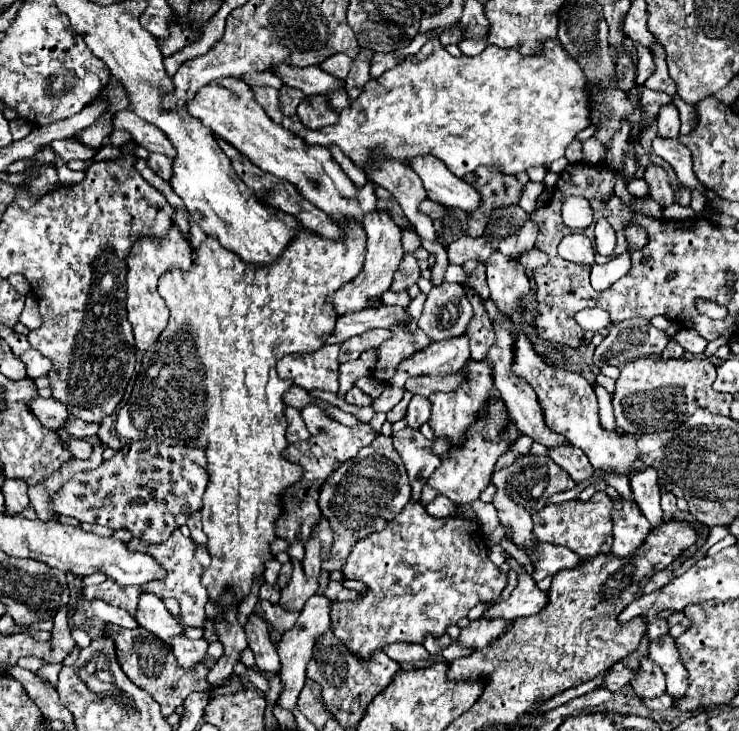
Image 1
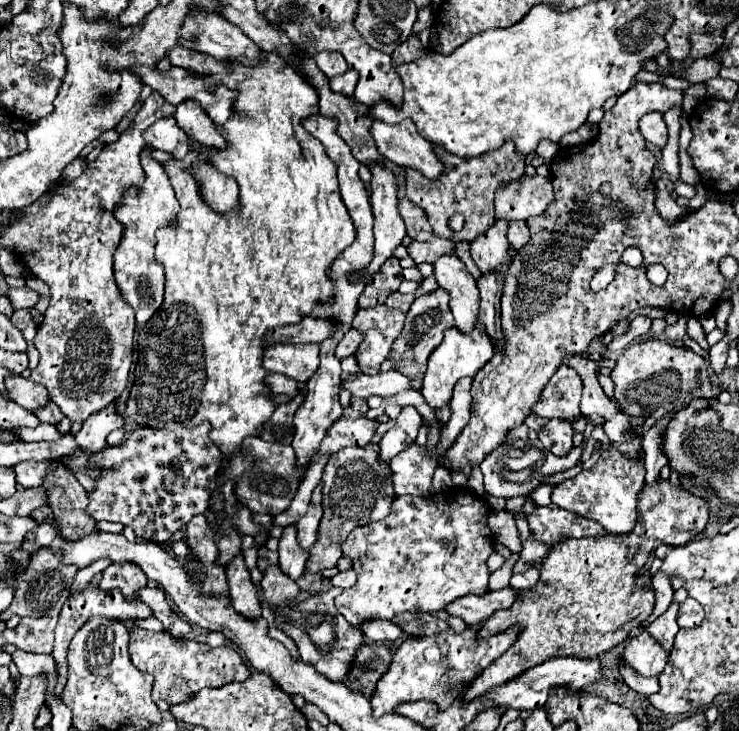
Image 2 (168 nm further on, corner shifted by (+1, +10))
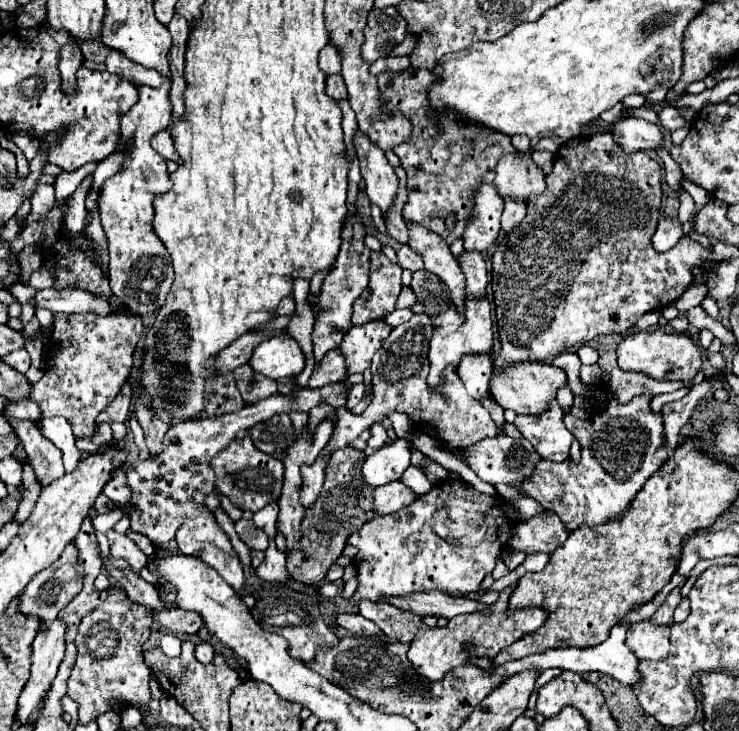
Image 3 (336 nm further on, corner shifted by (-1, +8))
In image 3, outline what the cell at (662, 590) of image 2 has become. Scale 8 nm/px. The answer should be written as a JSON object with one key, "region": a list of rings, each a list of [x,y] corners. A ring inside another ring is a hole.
{"region":[[[628,624],[624,626],[614,626],[608,640],[602,642],[600,646],[590,646],[590,648],[552,648],[552,650],[546,650],[542,654],[532,654],[532,656],[526,656],[526,658],[520,658],[520,660],[512,660],[508,664],[502,664],[502,666],[496,666],[490,658],[478,658],[478,656],[472,656],[468,658],[470,664],[482,668],[484,672],[488,674],[498,674],[498,676],[512,676],[520,670],[546,670],[546,668],[562,668],[562,670],[572,670],[572,672],[602,672],[602,674],[608,674],[612,678],[616,678],[618,682],[622,684],[636,684],[640,682],[640,672],[636,670],[636,656],[632,654],[632,650],[624,644],[624,636],[626,636],[626,628]]]}

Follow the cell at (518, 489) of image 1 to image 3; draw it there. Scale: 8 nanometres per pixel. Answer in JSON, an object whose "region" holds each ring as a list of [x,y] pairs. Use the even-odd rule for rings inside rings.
{"region":[[[508,436],[484,438],[484,440],[464,448],[462,456],[464,456],[464,462],[468,464],[468,468],[472,468],[484,482],[490,482],[490,484],[524,482],[526,474],[522,474],[522,472],[532,472],[536,462],[540,460],[540,456],[536,454],[536,450],[532,450],[532,444],[526,438],[514,440],[514,438],[508,438]]]}

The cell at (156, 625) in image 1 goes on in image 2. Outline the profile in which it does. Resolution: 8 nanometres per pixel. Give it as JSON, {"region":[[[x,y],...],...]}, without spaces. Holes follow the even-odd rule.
{"region":[[[110,564],[104,572],[102,572],[102,580],[100,580],[100,588],[102,590],[110,590],[110,588],[118,588],[126,600],[138,600],[138,590],[144,588],[148,584],[146,574],[140,568],[134,568],[134,564]]]}

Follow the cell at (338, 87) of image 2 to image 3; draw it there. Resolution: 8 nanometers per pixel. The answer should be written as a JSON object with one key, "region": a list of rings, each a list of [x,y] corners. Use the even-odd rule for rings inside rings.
{"region":[[[334,74],[334,76],[328,76],[326,78],[326,94],[334,100],[340,100],[340,98],[348,98],[346,96],[346,90],[344,90],[344,80],[340,74]]]}

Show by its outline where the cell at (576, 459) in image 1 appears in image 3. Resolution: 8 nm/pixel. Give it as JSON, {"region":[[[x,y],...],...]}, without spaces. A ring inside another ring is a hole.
{"region":[[[556,400],[548,404],[548,408],[538,414],[518,414],[514,426],[520,430],[520,434],[530,440],[534,450],[552,462],[562,462],[568,458],[568,450],[572,444],[572,434],[566,430],[564,422],[564,412],[558,406]]]}

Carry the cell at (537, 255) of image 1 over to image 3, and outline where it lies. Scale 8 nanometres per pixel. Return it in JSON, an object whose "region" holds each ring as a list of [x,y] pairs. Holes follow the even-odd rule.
{"region":[[[506,198],[504,200],[504,212],[502,212],[502,230],[512,230],[514,226],[518,226],[522,220],[524,220],[524,214],[526,214],[526,206],[520,206],[520,200],[512,200],[512,198]]]}

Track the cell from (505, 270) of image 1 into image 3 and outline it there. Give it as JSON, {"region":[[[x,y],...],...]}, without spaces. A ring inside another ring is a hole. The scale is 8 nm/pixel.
{"region":[[[482,184],[474,196],[474,208],[464,230],[464,248],[486,252],[498,238],[504,202],[492,184]]]}

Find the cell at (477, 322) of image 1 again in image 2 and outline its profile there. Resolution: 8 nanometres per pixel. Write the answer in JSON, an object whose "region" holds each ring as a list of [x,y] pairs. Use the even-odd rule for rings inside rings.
{"region":[[[446,254],[434,262],[434,276],[442,288],[450,292],[450,308],[456,326],[470,334],[476,328],[480,312],[480,290],[474,276],[466,270],[458,256]]]}

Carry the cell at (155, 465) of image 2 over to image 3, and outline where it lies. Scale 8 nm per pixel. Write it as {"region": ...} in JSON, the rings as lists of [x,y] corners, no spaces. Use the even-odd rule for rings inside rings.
{"region":[[[328,384],[320,390],[300,388],[294,398],[288,398],[284,394],[274,394],[272,398],[260,400],[252,406],[246,404],[240,412],[234,414],[226,414],[220,418],[192,420],[172,426],[164,438],[166,450],[162,454],[158,454],[156,458],[136,460],[132,468],[128,468],[128,486],[132,488],[132,510],[126,510],[126,514],[132,520],[132,530],[148,536],[156,546],[166,548],[168,542],[174,540],[180,522],[184,522],[184,518],[192,518],[192,514],[196,514],[196,508],[200,510],[200,506],[204,506],[204,496],[214,490],[214,472],[210,470],[210,460],[220,450],[224,450],[230,440],[246,432],[250,426],[268,420],[272,414],[288,410],[308,412],[312,406],[320,404],[322,400],[340,406],[340,402],[346,400],[344,390],[346,388],[342,388],[340,384]]]}

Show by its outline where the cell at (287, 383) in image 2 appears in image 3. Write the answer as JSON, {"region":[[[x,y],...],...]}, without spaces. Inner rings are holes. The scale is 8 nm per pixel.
{"region":[[[248,364],[236,368],[234,378],[236,378],[236,386],[238,386],[246,404],[256,404],[256,402],[260,402],[260,400],[278,392],[274,380],[264,378],[262,374],[254,372]]]}

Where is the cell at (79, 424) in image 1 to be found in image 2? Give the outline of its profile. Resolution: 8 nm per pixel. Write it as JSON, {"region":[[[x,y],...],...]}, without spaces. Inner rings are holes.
{"region":[[[46,404],[46,408],[40,408],[38,412],[36,412],[36,416],[38,416],[38,420],[40,422],[50,422],[50,424],[58,424],[58,422],[62,422],[66,416],[62,414],[62,410],[56,406],[56,404]]]}

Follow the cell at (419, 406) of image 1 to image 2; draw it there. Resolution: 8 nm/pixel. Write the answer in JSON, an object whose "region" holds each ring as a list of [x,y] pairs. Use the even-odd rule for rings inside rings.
{"region":[[[404,406],[400,416],[396,418],[394,428],[390,428],[380,440],[380,458],[392,460],[406,444],[412,444],[422,426],[422,416],[414,406]]]}

